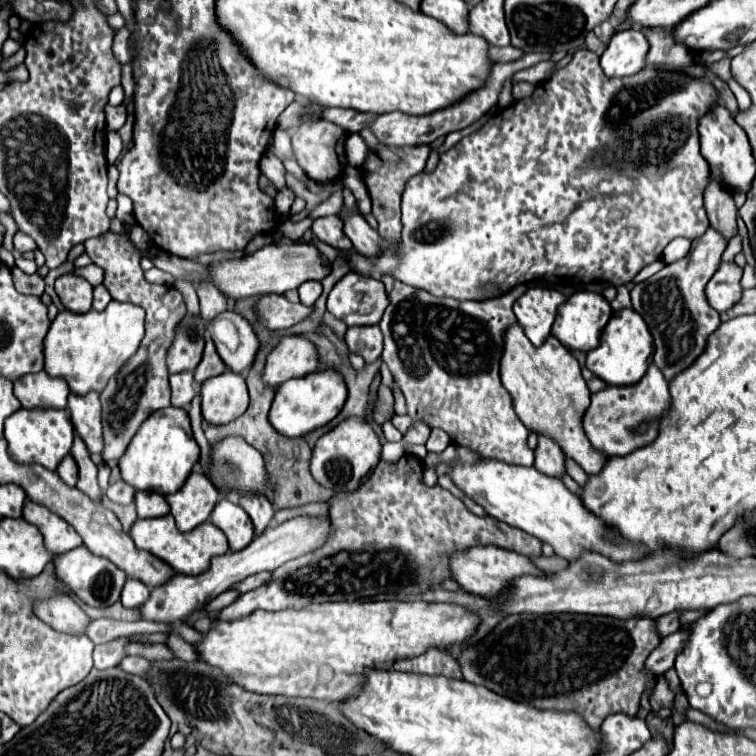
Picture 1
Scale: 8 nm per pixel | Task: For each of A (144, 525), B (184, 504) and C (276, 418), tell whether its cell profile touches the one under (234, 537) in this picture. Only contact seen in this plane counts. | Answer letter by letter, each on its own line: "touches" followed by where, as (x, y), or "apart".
A: touches (222, 532)
B: touches (213, 508)
C: apart

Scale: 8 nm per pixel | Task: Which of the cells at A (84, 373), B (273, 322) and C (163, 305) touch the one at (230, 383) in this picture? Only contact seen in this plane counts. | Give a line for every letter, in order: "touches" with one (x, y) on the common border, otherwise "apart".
A: apart
B: apart
C: apart

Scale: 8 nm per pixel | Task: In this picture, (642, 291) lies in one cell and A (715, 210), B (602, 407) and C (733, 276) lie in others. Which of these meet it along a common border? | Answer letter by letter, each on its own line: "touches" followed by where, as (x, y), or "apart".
A: touches (719, 233)
B: touches (660, 371)
C: touches (704, 291)

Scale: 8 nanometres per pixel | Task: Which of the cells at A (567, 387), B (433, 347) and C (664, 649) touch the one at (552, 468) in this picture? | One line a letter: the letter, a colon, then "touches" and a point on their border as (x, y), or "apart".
A: touches (554, 442)
B: touches (534, 458)
C: apart

